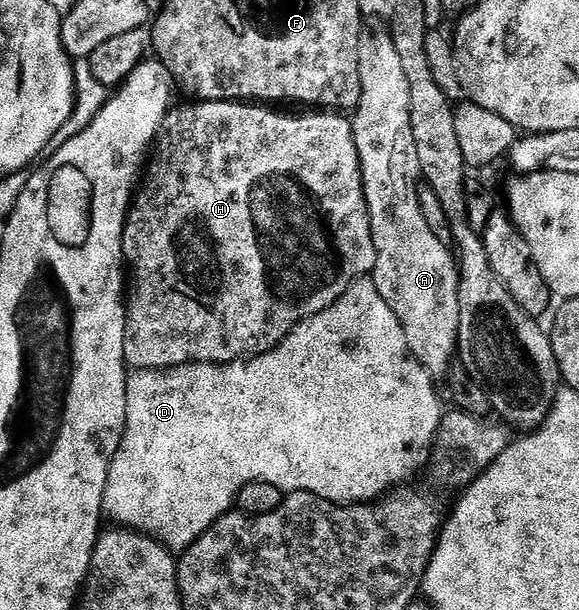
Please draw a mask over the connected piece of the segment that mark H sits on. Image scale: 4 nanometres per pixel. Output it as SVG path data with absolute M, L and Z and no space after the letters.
M197 100L197 101L196 101L196 102L195 102L195 103L188 103L188 104L192 104L192 105L184 105L184 106L182 106L182 107L181 107L181 109L179 109L179 107L176 107L176 108L173 108L173 109L172 109L172 110L171 110L171 111L170 111L170 112L169 112L169 113L168 113L168 114L167 114L167 115L166 115L166 119L165 119L165 120L164 120L164 126L162 126L162 128L161 128L161 129L160 129L160 135L159 135L159 138L158 138L158 140L157 140L157 141L156 141L156 142L155 142L155 145L154 145L154 152L153 152L153 153L152 153L152 154L151 154L151 157L150 157L150 164L149 164L149 165L148 165L148 166L147 166L147 169L146 169L146 180L145 180L145 181L144 181L144 182L143 182L143 184L141 184L141 185L140 185L140 186L139 186L139 189L138 189L138 192L137 192L137 193L136 193L136 194L135 194L135 197L134 197L134 200L133 200L133 202L132 202L132 204L131 204L131 206L130 206L130 208L129 208L129 211L128 211L128 219L127 219L127 221L125 221L125 223L124 223L124 259L125 259L125 262L126 262L126 265L127 265L127 268L128 268L128 269L129 269L129 270L130 270L130 273L131 273L131 276L132 276L132 273L133 273L133 275L134 275L134 276L136 276L136 278L134 278L134 279L133 279L133 281L132 281L132 278L131 278L131 281L130 281L130 288L129 288L129 289L128 289L128 290L127 290L127 293L126 293L126 308L127 308L127 311L128 311L128 318L127 318L127 319L126 319L126 335L125 335L125 336L124 336L124 363L125 363L125 366L128 366L128 367L131 367L131 368L132 368L132 369L133 369L133 370L136 370L136 371L141 371L141 370L148 370L148 369L158 369L158 370L161 370L161 369L177 369L177 368L179 368L179 366L180 366L180 365L194 365L194 364L197 364L197 363L199 363L199 364L202 364L202 365L229 365L229 364L230 364L230 363L231 363L231 362L232 362L232 361L243 361L243 360L245 360L245 359L251 359L251 358L253 358L253 357L259 357L259 356L260 356L260 354L261 354L261 353L269 353L269 352L270 352L270 351L271 351L271 349L272 349L272 348L273 348L273 347L275 347L275 345L280 345L280 344L282 344L282 343L283 343L283 341L285 341L285 340L286 340L286 338L287 338L287 337L288 337L288 336L289 336L289 335L291 335L291 333L292 333L292 332L293 332L293 331L294 331L294 327L298 327L298 326L299 326L299 325L300 325L300 324L301 324L301 323L303 323L303 321L305 321L305 320L306 320L306 319L310 319L310 318L311 318L311 317L313 317L313 316L314 316L314 315L318 315L318 314L319 314L319 313L321 313L321 312L322 312L322 311L326 311L326 307L330 307L330 306L331 306L331 305L333 305L333 303L335 303L335 301L336 301L336 300L338 300L338 299L339 299L339 297L340 297L340 296L342 296L342 295L343 295L343 293L345 293L345 292L346 292L346 291L347 291L347 289L349 289L349 288L350 288L350 286L351 286L351 285L353 285L353 284L354 284L354 283L355 283L355 281L359 281L359 280L361 280L361 279L364 279L364 278L367 278L367 277L368 277L368 276L369 276L369 274L371 274L371 271L372 271L372 269L373 269L373 268L374 268L374 267L375 267L375 265L376 265L376 248L375 248L375 247L374 247L374 239L373 239L373 238L372 238L372 228L371 228L371 227L370 227L370 215L369 215L369 214L368 214L368 204L367 204L367 203L366 203L366 195L365 195L365 194L364 194L364 184L363 184L363 183L362 183L362 171L361 171L361 170L360 170L360 156L359 156L359 155L358 155L358 147L357 147L357 146L356 146L356 144L355 144L355 143L354 143L354 131L353 131L353 130L352 130L352 123L351 123L351 120L349 120L349 118L348 118L348 117L347 117L347 116L344 116L344 115L341 115L341 114L340 114L340 113L339 113L339 112L336 112L336 111L308 111L308 112L305 112L305 113L308 113L308 114L306 114L306 115L305 115L305 117L287 117L287 115L286 115L286 114L284 114L284 113L275 113L275 111L274 111L274 110L272 110L272 109L275 109L275 108L272 108L272 107L265 107L265 106L264 106L264 105L263 105L263 104L260 104L260 103L241 103L241 102L238 102L238 101L201 101L201 100Z

